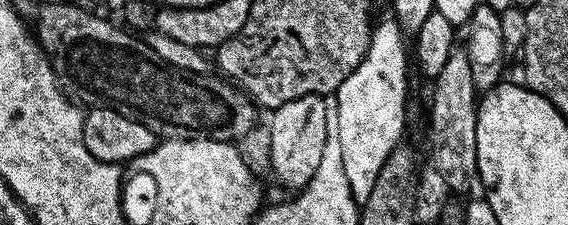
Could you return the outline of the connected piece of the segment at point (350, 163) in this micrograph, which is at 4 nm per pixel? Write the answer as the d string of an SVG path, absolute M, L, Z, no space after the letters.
M387 18L382 25L373 29L370 37L370 49L368 54L344 78L336 93L338 99L338 129L340 130L340 154L344 154L344 174L348 174L348 186L352 190L354 200L361 206L368 202L372 194L372 186L376 186L376 177L380 175L380 166L388 162L388 154L392 154L394 148L399 147L402 131L406 126L406 60L408 64L408 48L402 45L404 33L393 19Z

